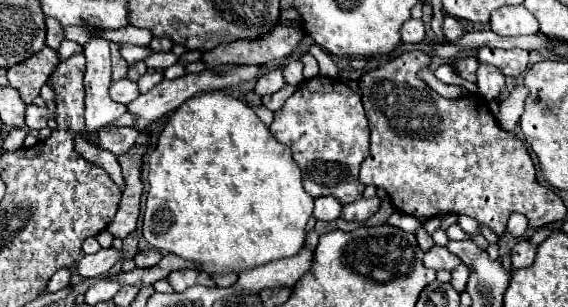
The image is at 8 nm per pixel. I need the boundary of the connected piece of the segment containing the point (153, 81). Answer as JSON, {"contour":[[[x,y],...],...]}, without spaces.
{"contour":[[[144,74],[140,80],[137,81],[141,94],[144,94],[153,86],[160,83],[164,79],[163,74]]]}

